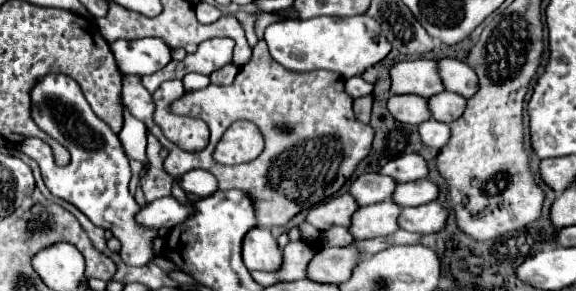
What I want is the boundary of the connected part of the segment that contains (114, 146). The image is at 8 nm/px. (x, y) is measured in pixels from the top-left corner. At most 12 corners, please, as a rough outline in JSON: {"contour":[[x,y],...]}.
{"contour":[[45,75],[31,91],[41,131],[71,153],[17,145],[45,187],[111,229],[125,263],[155,257],[135,221],[129,157],[79,83]]}

